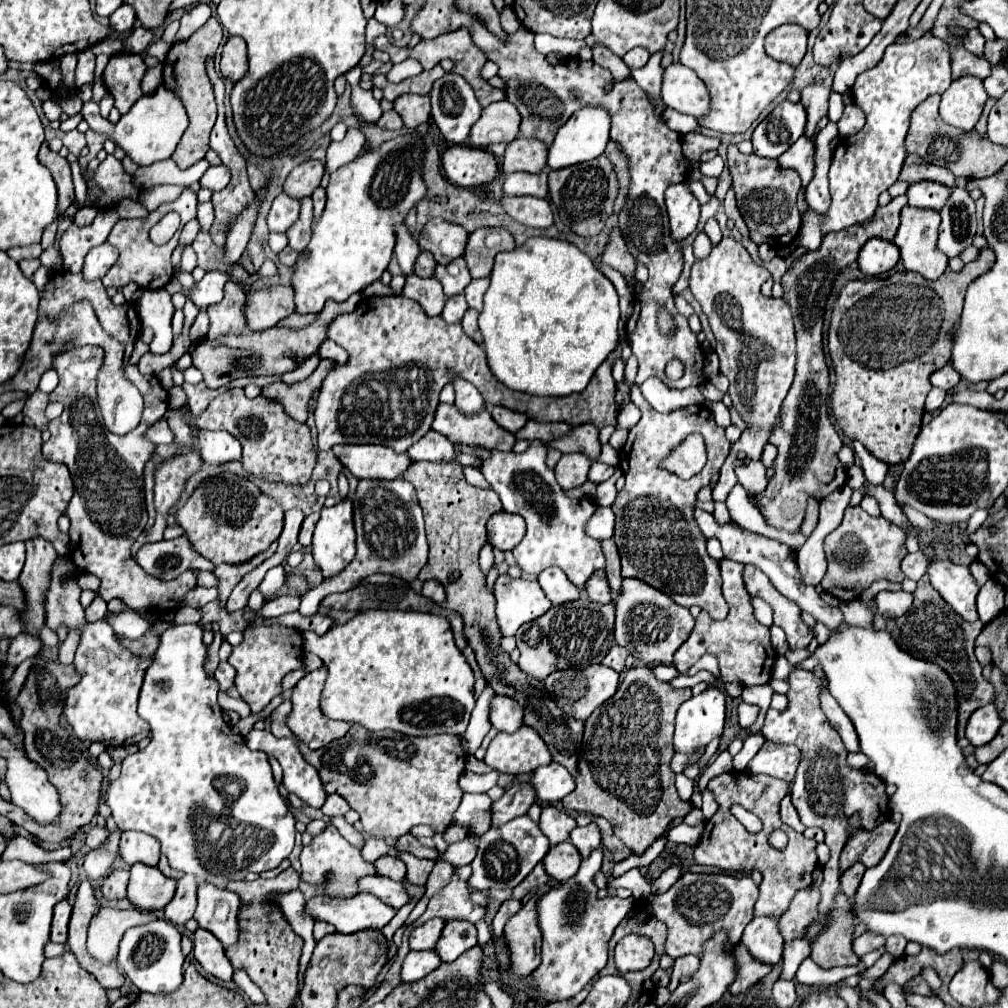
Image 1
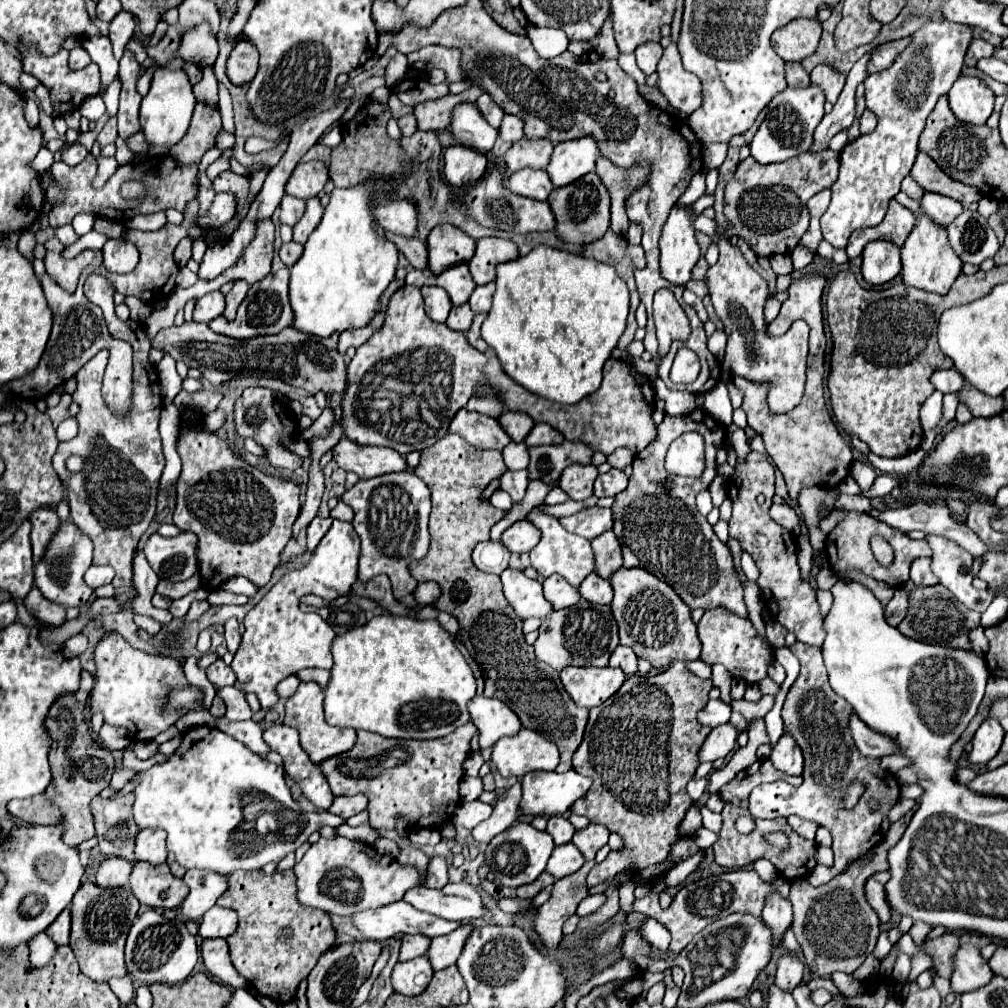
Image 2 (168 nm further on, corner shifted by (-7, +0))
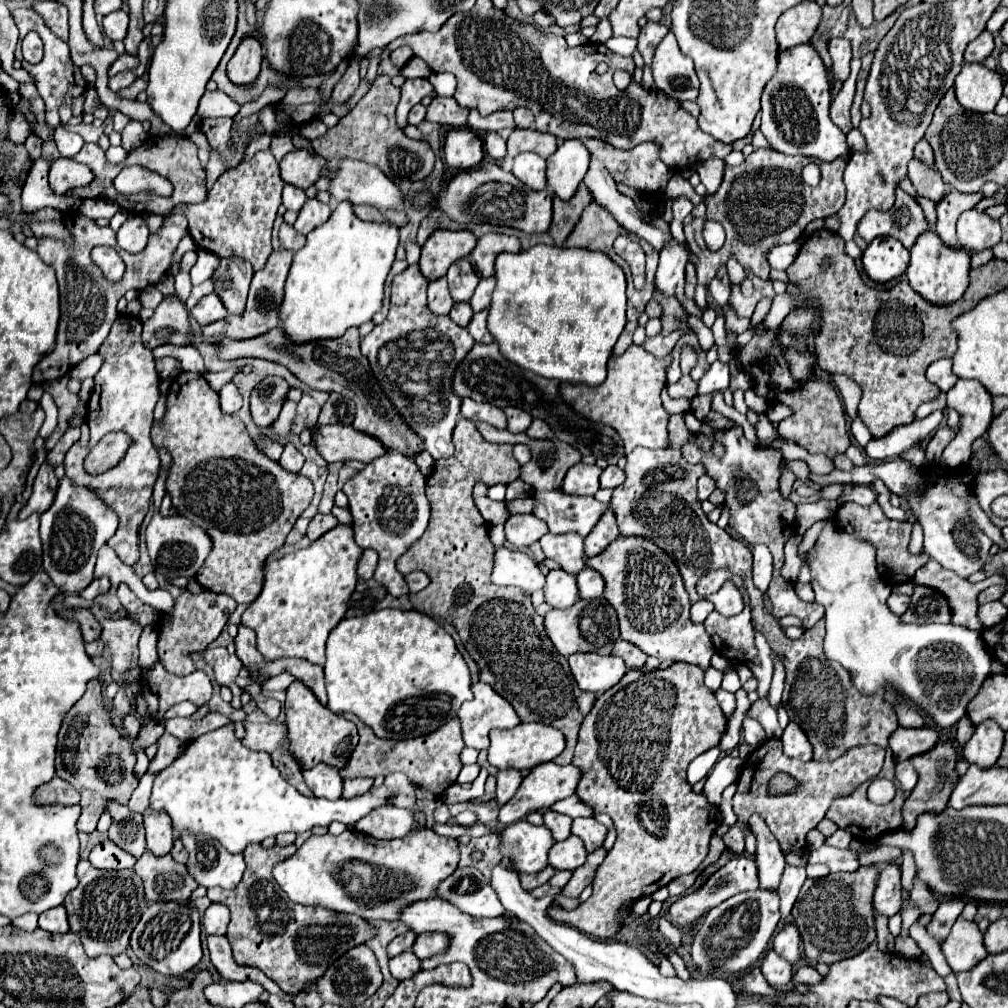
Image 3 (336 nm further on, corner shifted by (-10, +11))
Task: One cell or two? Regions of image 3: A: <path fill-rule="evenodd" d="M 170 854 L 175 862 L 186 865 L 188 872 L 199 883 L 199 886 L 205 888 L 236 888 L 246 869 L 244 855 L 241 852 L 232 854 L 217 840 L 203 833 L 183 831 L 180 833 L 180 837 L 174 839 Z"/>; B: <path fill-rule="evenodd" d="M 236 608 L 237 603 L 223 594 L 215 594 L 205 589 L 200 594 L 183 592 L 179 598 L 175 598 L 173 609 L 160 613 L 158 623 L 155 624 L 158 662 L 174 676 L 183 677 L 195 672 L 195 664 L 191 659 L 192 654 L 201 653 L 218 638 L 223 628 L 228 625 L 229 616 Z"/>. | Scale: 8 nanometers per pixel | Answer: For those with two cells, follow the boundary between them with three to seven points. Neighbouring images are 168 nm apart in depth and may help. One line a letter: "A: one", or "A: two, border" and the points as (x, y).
A: two, border (180, 837), (179, 839), (187, 853), (186, 864)
B: one

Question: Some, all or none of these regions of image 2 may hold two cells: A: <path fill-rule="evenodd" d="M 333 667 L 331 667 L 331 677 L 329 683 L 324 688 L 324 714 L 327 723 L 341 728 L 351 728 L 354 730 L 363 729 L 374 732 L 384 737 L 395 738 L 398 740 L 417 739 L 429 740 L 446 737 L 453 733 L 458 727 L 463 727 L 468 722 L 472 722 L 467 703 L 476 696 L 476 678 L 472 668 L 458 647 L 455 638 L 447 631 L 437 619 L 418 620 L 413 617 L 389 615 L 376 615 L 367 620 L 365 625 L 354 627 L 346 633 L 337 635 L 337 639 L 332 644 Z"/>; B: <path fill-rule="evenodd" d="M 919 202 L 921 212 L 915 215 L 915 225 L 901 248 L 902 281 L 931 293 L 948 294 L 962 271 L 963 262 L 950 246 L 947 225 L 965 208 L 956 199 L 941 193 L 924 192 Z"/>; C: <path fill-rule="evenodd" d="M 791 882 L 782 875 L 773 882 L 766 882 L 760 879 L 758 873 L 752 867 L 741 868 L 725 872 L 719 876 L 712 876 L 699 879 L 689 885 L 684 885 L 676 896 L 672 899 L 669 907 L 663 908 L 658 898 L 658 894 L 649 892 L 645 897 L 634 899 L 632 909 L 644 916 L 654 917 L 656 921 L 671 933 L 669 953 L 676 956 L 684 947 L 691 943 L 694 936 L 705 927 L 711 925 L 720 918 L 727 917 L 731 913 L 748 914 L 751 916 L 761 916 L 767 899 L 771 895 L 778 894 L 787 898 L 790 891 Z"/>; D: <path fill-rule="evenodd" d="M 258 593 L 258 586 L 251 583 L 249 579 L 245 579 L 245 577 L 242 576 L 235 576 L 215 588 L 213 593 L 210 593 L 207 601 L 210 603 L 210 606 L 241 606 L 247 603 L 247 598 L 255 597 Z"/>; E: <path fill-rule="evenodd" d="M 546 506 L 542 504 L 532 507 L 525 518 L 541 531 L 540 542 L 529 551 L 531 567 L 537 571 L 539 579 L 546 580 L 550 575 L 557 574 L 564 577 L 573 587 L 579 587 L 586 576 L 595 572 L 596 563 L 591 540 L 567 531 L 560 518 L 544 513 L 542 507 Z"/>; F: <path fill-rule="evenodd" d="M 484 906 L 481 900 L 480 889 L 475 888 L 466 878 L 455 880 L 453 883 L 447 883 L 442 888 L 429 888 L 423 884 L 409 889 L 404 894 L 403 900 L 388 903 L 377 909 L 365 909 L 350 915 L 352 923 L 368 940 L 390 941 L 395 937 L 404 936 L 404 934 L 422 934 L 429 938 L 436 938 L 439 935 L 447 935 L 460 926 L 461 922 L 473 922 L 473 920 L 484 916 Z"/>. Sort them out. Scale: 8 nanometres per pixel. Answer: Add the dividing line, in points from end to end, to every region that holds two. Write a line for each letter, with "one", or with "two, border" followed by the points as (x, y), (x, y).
A: one
B: two, border (921, 212), (927, 214), (946, 228)
C: one
D: two, border (216, 588), (243, 595), (246, 598)
E: one
F: two, border (402, 900), (405, 900), (419, 910), (460, 922)

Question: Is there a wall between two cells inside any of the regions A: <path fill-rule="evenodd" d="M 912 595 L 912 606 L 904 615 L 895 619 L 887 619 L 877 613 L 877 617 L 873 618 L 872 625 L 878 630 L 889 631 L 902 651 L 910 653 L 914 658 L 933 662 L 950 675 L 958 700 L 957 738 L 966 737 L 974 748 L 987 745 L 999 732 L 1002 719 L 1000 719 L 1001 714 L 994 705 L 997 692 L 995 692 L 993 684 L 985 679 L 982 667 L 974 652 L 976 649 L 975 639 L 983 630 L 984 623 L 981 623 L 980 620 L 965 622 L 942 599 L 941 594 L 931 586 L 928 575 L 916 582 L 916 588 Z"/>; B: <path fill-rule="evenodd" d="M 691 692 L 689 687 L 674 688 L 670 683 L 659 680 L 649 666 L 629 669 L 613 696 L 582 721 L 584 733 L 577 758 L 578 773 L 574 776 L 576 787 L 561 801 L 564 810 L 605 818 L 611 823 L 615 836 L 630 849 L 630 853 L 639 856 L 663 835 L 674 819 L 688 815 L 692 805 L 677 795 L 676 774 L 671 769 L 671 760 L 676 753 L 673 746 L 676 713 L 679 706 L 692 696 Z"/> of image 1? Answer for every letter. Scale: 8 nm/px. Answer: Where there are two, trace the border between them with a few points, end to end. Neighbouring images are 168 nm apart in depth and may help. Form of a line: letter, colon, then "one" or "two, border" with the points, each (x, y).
A: two, border (993, 704), (988, 703), (978, 707), (970, 715), (965, 725), (965, 736)
B: one

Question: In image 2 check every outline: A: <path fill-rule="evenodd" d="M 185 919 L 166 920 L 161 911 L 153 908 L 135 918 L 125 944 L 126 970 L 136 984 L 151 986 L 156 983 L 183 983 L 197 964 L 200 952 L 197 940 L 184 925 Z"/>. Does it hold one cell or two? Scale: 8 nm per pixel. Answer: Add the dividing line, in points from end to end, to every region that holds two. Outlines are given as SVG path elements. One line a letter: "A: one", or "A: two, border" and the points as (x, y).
A: one

